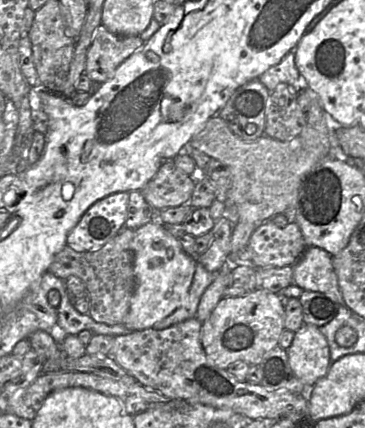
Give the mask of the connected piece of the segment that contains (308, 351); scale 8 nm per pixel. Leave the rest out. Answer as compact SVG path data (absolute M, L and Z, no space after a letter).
M305 323L295 331L287 357L293 374L308 387L323 378L332 364L327 340L319 327Z

